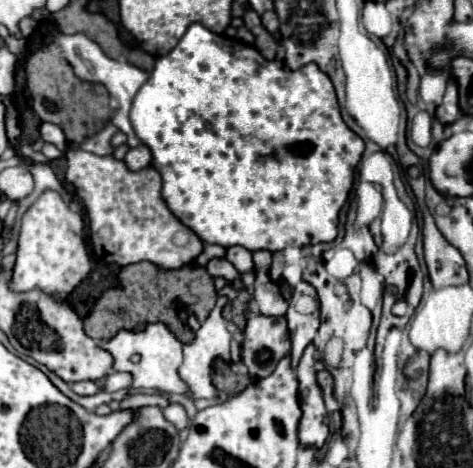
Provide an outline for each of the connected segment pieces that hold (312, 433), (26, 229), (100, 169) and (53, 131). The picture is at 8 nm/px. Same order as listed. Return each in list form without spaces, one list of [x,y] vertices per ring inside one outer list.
[[[310,344],[302,360],[298,364],[298,380],[300,380],[300,406],[302,406],[302,420],[298,426],[298,436],[304,446],[320,448],[328,438],[328,426],[324,422],[326,408],[322,400],[322,390],[316,382],[316,346]]]
[[[52,190],[44,192],[38,202],[24,214],[16,254],[18,262],[10,286],[14,286],[18,292],[42,288],[56,298],[66,298],[92,269],[92,261],[84,244],[82,216],[72,212],[70,206]]]
[[[80,148],[68,150],[66,158],[66,180],[76,188],[90,220],[92,250],[102,254],[106,262],[128,266],[146,260],[162,270],[176,270],[194,262],[198,254],[202,254],[204,242],[164,204],[160,196],[162,180],[154,166],[132,172],[124,160],[96,156]]]
[[[42,124],[40,128],[40,134],[46,142],[54,144],[60,152],[66,152],[68,150],[68,142],[66,142],[66,136],[62,132],[62,128],[58,128],[56,124]]]

